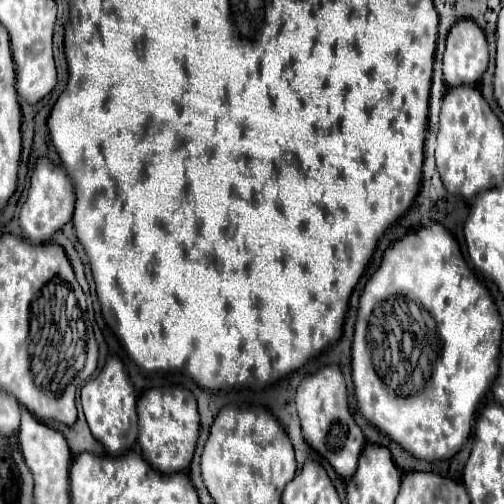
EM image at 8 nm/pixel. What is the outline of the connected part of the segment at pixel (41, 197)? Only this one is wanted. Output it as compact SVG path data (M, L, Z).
M47 155L37 157L31 175L31 187L27 199L19 213L19 223L23 229L23 237L29 243L45 243L51 241L55 231L59 231L67 221L71 221L75 209L75 189L71 187L71 179L63 171L63 167L55 165Z

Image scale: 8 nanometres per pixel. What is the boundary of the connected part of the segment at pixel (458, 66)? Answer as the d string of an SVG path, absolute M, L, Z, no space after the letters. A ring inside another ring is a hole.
M473 19L455 21L455 25L451 27L451 31L447 35L447 47L445 47L445 55L443 55L445 83L449 87L457 87L463 83L475 85L475 83L479 83L481 75L485 73L487 63L489 63L489 47L487 47L487 39L485 39L481 27Z

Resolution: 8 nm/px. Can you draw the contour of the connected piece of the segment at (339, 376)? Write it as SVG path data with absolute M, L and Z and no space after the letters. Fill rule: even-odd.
M331 363L307 375L297 387L295 405L297 405L297 415L301 421L305 441L335 467L339 477L349 479L357 469L357 459L365 445L365 435L351 415L347 383L345 383L341 367Z

